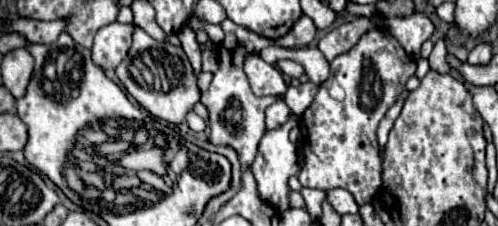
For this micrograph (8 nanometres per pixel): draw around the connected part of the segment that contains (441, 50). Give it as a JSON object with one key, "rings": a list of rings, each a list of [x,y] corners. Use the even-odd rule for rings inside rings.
{"rings":[[[438,40],[438,42],[434,44],[434,50],[432,50],[430,58],[428,58],[430,68],[436,70],[436,72],[450,72],[450,66],[448,66],[448,62],[446,62],[446,56],[448,56],[446,44],[444,44],[444,40]]]}

